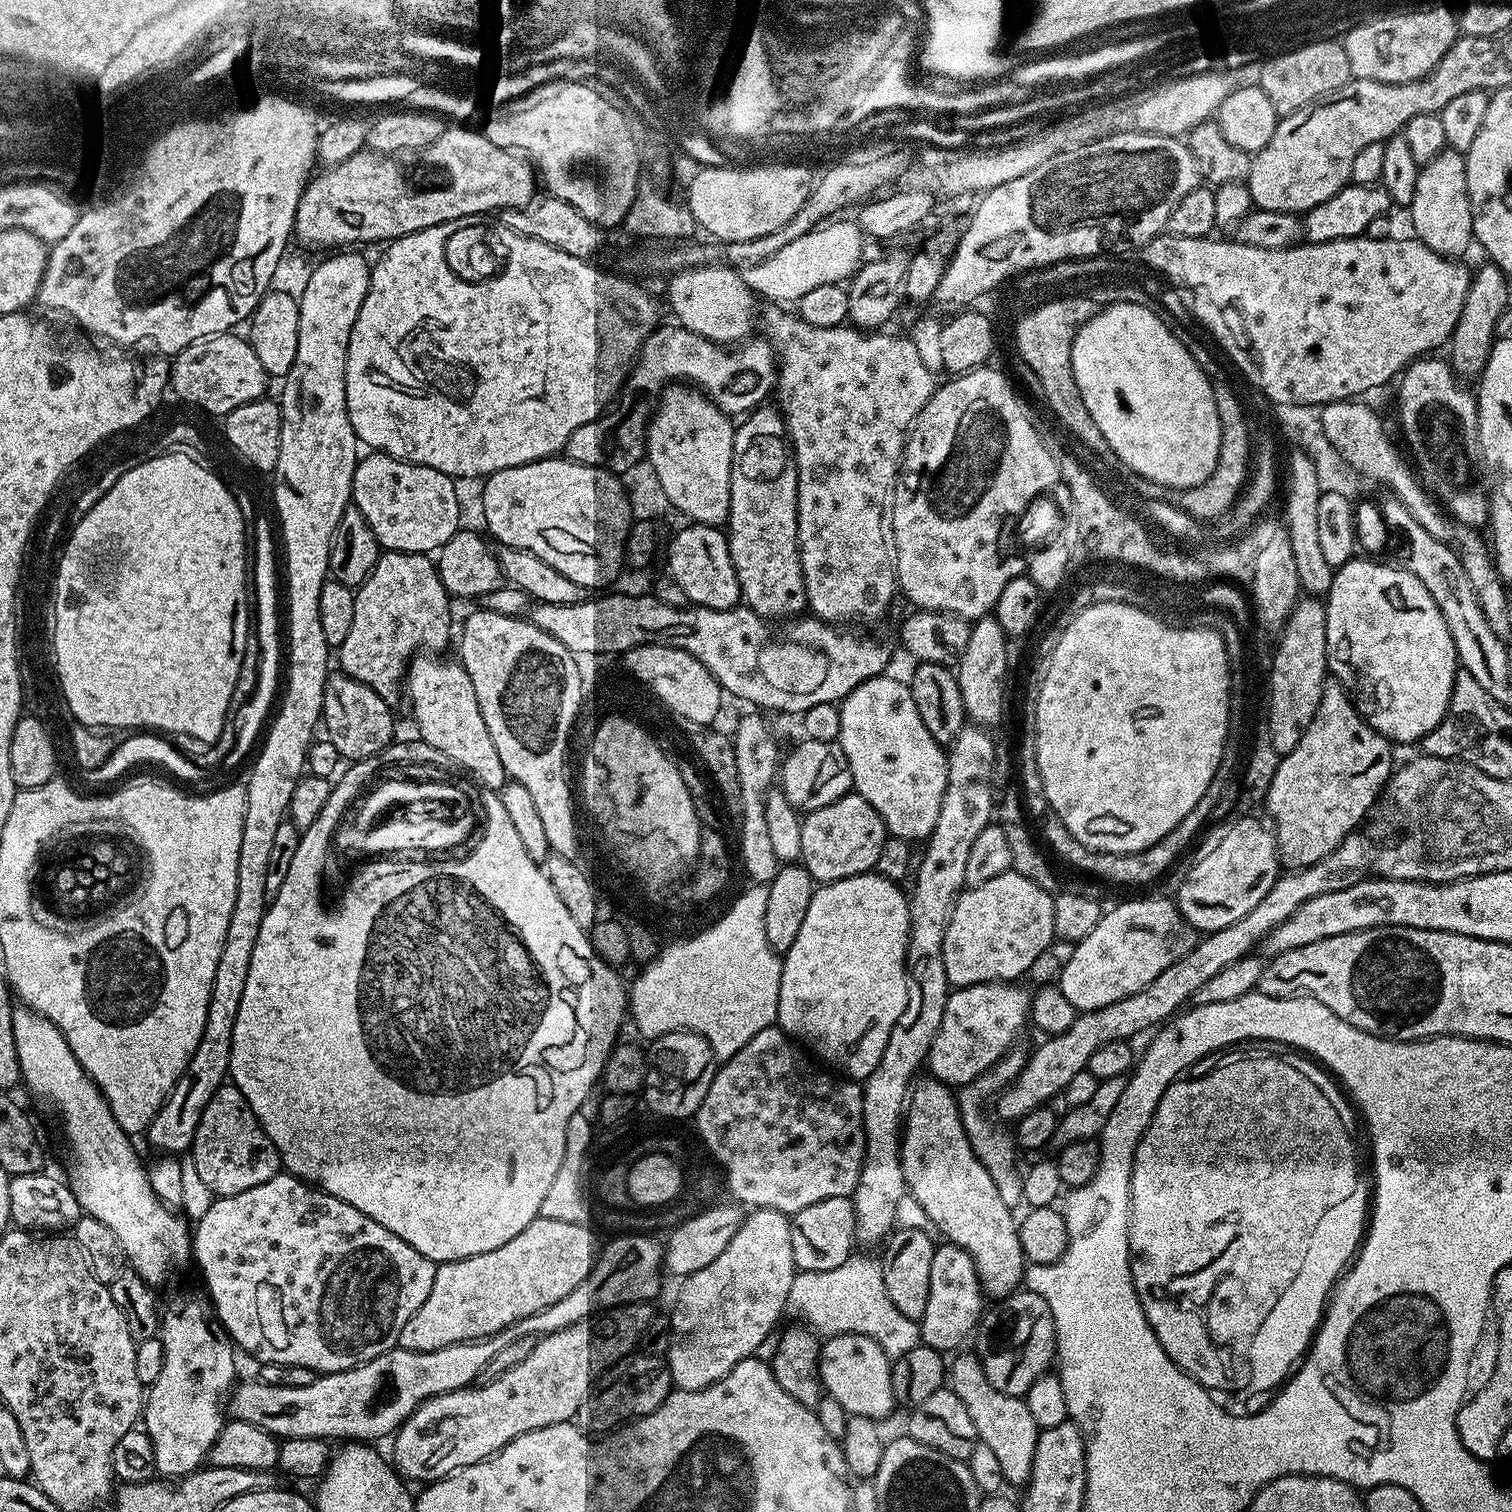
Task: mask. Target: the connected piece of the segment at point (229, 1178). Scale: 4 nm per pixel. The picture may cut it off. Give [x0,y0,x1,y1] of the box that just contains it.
[190,1086,282,1202]

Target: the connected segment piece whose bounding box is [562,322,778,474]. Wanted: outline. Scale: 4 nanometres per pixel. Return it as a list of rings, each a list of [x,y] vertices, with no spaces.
[[[675,322],[666,324],[657,326],[644,340],[643,346],[640,347],[638,363],[631,375],[625,379],[610,410],[605,411],[586,426],[574,430],[574,434],[570,434],[570,438],[564,443],[562,449],[563,455],[567,459],[573,460],[576,464],[602,468],[613,474],[631,473],[635,469],[632,467],[639,460],[641,463],[645,459],[648,426],[664,389],[677,382],[687,382],[689,385],[699,388],[708,399],[713,400],[721,412],[724,412],[730,418],[743,417],[745,414],[761,407],[767,401],[764,400],[767,396],[771,397],[773,395],[778,375],[778,357],[767,339],[753,339],[743,346],[728,347],[702,338],[698,334],[680,327]]]

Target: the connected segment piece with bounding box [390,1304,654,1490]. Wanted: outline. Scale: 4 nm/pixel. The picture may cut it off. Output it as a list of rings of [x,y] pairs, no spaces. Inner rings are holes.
[[[619,1304],[584,1320],[572,1320],[565,1328],[558,1329],[549,1340],[541,1339],[528,1360],[522,1361],[497,1380],[473,1382],[465,1388],[455,1388],[453,1392],[428,1396],[391,1437],[390,1467],[396,1479],[412,1490],[436,1488],[447,1480],[455,1481],[463,1472],[469,1472],[491,1456],[497,1456],[519,1436],[580,1420],[587,1413],[590,1398],[606,1374],[610,1374],[614,1366],[621,1364],[630,1353],[643,1345],[653,1315],[653,1309],[642,1304]]]

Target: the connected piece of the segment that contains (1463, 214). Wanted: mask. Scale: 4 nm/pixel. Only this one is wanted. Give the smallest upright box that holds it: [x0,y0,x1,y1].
[1410,147,1473,258]

